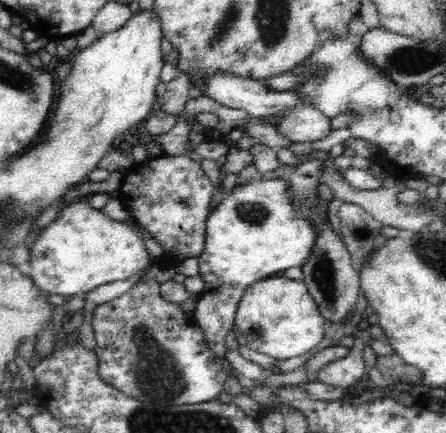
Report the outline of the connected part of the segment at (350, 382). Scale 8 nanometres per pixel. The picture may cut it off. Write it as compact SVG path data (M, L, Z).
M361 337L357 338L352 352L347 357L329 362L317 372L317 381L349 391L366 379L367 365L361 358L361 350L364 350L364 346Z

